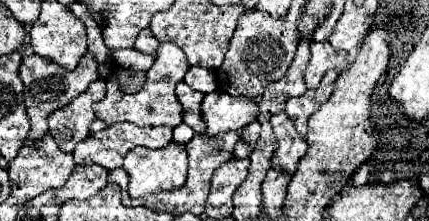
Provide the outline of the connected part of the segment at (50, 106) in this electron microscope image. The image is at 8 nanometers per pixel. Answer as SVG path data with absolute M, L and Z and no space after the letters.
M85 53L83 59L77 65L77 69L65 71L63 67L59 67L57 63L53 63L49 59L43 59L39 55L29 55L29 57L23 59L23 63L19 67L19 77L25 85L25 91L23 91L25 107L27 107L27 115L31 119L29 139L39 141L41 137L47 135L47 117L49 117L49 113L53 113L59 107L65 107L71 99L75 99L77 95L87 91L89 83L97 81L97 63L91 57L91 53Z

